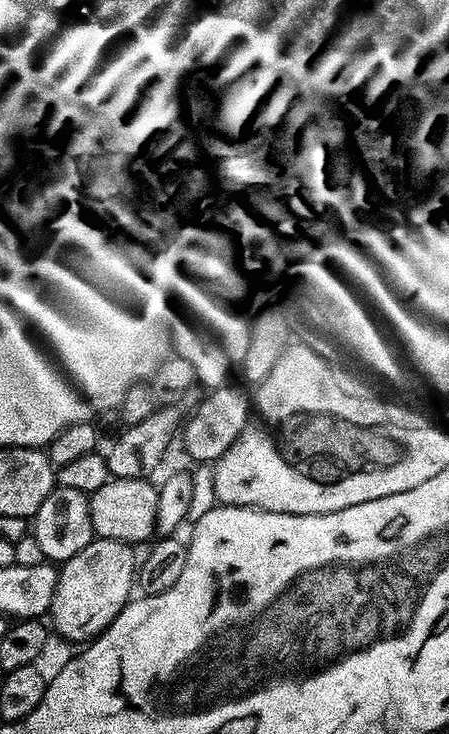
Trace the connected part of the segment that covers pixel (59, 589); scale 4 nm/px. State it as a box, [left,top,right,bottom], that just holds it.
[50,538,138,642]

